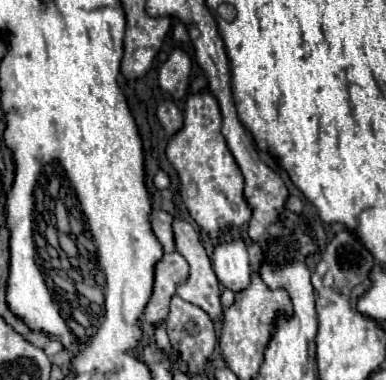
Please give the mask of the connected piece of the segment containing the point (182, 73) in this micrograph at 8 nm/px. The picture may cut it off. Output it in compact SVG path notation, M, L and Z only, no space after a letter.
M176 47L168 61L160 67L158 73L158 83L164 91L168 91L176 101L180 101L186 93L188 93L188 79L190 79L190 71L192 71L192 61L186 55L186 51L182 51L180 47Z

